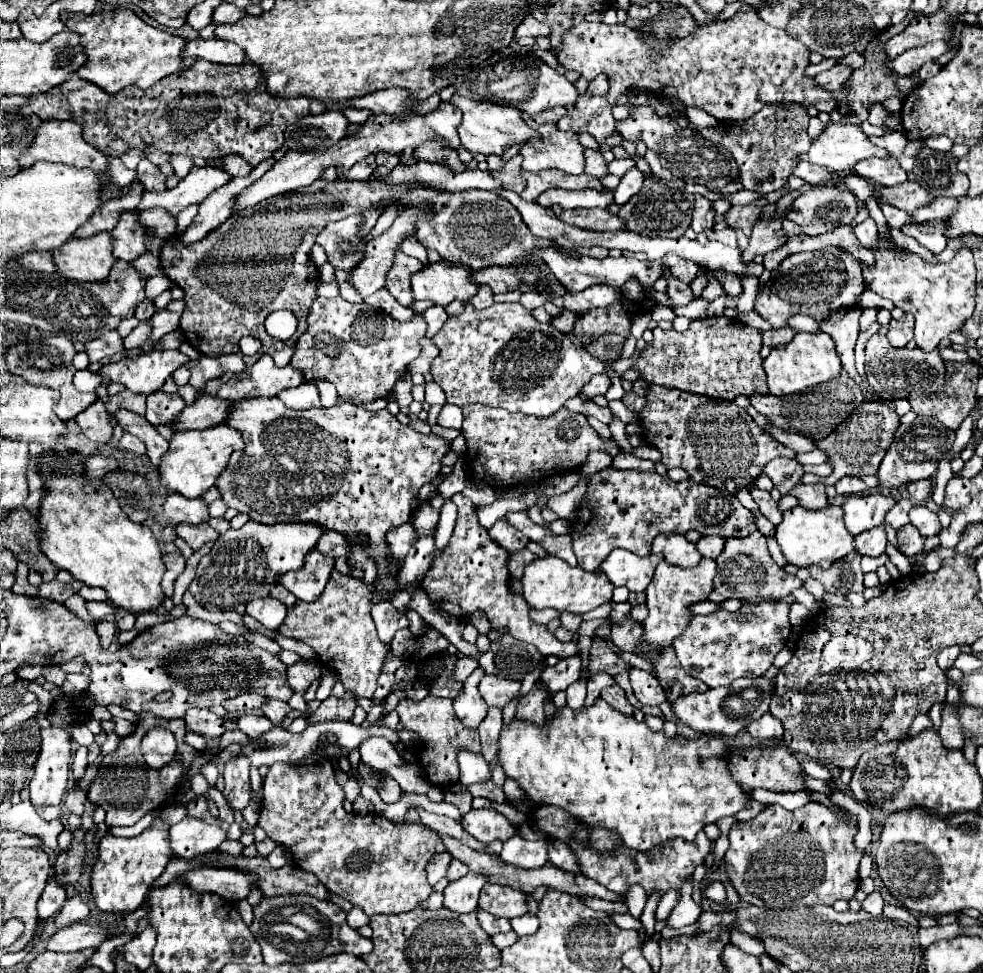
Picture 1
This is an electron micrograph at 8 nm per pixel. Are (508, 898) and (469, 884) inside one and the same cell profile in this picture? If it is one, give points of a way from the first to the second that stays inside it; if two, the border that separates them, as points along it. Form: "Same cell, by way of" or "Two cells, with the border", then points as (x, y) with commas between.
Two cells, with the border (478, 908), (479, 896), (481, 895), (482, 889), (489, 882)

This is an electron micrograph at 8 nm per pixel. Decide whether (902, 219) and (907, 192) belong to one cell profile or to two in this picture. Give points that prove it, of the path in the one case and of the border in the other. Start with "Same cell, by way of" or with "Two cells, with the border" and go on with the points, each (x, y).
Two cells, with the border (880, 203), (897, 207), (898, 209), (906, 211), (906, 213), (910, 214)

